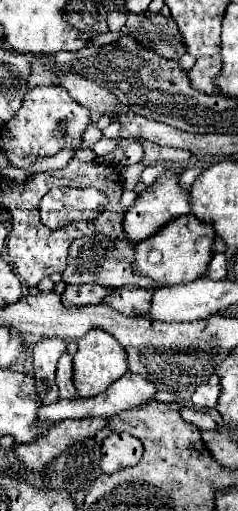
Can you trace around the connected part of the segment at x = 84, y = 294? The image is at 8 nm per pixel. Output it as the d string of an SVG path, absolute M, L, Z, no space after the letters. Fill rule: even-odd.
M86 283L86 285L68 285L66 291L62 293L62 303L64 305L94 305L100 303L112 289L96 285L96 283Z

